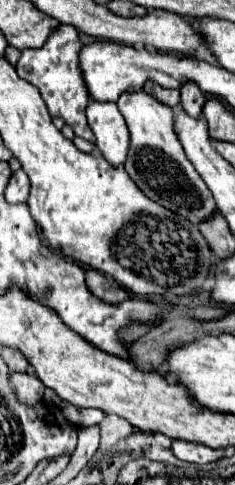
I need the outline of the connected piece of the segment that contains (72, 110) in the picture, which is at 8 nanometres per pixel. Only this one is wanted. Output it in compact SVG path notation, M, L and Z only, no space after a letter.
M59 24L45 46L41 48L25 48L21 52L21 58L17 62L17 74L31 84L35 84L47 104L47 110L53 118L61 118L67 126L73 128L75 136L81 136L89 142L93 140L93 132L87 126L85 108L89 104L89 94L85 92L85 84L81 84L81 70L77 68L77 52L81 48L79 32L77 28L71 28L69 24Z

